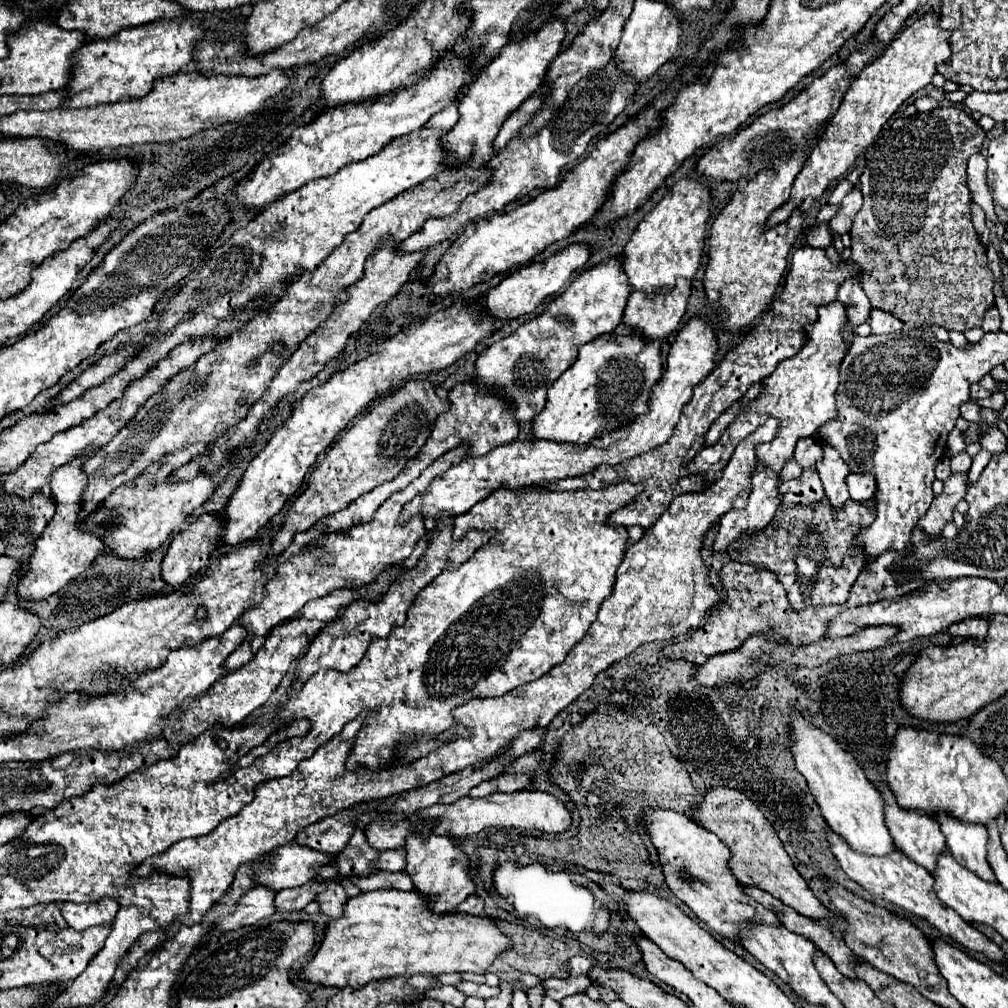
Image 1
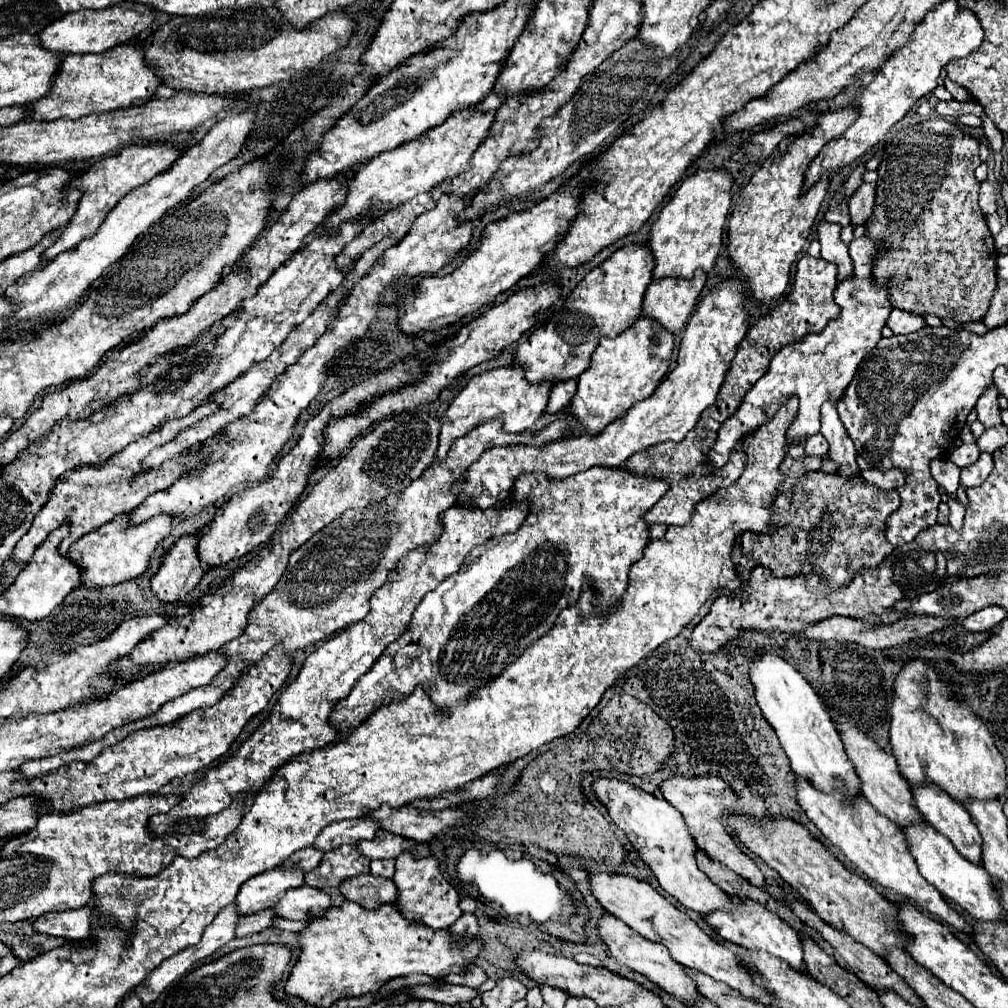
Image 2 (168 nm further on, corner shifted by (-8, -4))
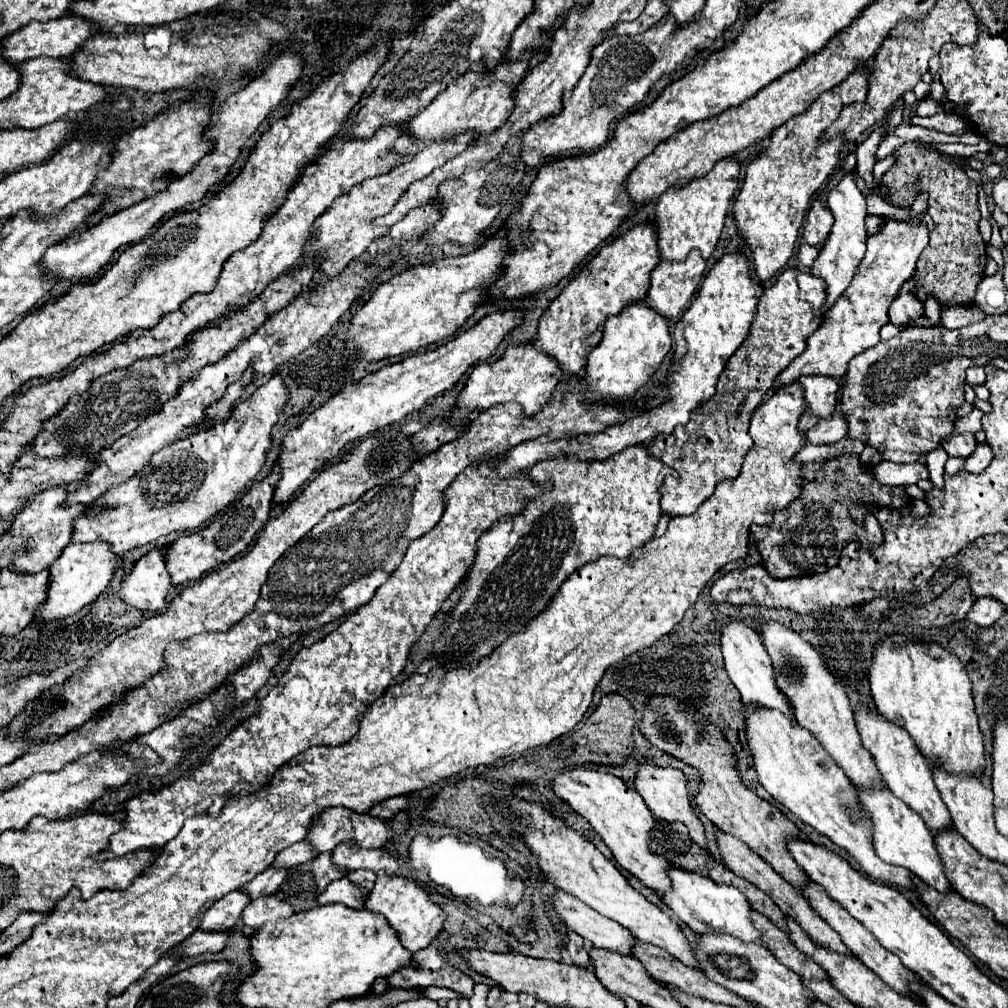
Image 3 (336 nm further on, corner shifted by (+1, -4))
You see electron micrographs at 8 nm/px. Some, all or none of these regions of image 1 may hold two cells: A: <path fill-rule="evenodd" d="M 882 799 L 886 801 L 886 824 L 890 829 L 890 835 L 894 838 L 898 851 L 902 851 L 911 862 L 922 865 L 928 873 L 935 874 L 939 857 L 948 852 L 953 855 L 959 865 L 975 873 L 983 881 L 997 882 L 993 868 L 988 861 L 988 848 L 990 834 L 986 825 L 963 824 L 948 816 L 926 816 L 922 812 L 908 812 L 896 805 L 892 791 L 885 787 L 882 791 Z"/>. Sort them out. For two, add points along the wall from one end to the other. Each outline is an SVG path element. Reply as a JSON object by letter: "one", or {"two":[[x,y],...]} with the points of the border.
{"A":{"two":[[935,817],[942,834],[949,851]]}}

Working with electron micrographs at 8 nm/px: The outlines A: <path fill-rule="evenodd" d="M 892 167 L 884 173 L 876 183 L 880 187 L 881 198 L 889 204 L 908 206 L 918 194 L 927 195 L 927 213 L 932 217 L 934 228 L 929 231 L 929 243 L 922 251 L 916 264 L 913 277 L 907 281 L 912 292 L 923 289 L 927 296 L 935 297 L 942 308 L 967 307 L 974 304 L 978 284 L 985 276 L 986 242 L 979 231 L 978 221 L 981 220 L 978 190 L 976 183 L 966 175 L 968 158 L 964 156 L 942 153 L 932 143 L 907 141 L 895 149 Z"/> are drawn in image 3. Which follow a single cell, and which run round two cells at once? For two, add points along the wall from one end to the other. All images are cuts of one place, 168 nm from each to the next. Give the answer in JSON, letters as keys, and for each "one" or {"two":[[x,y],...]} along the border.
{"A":"one"}

